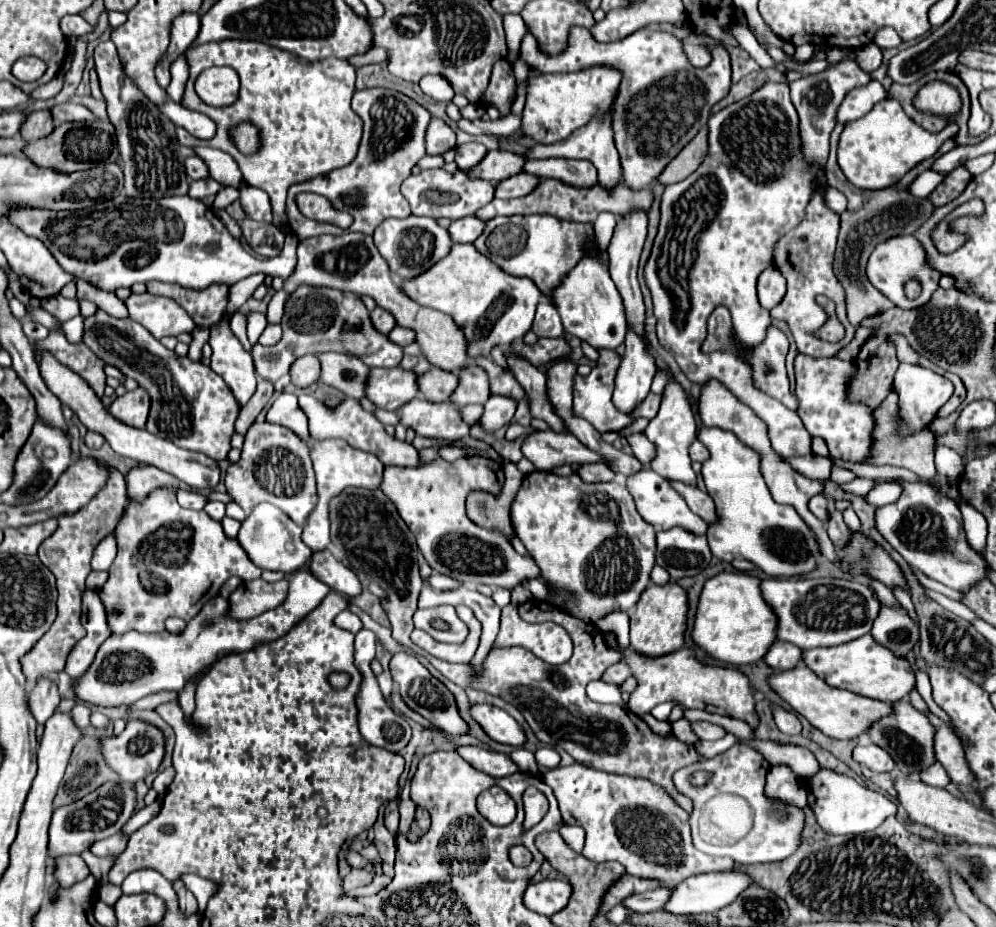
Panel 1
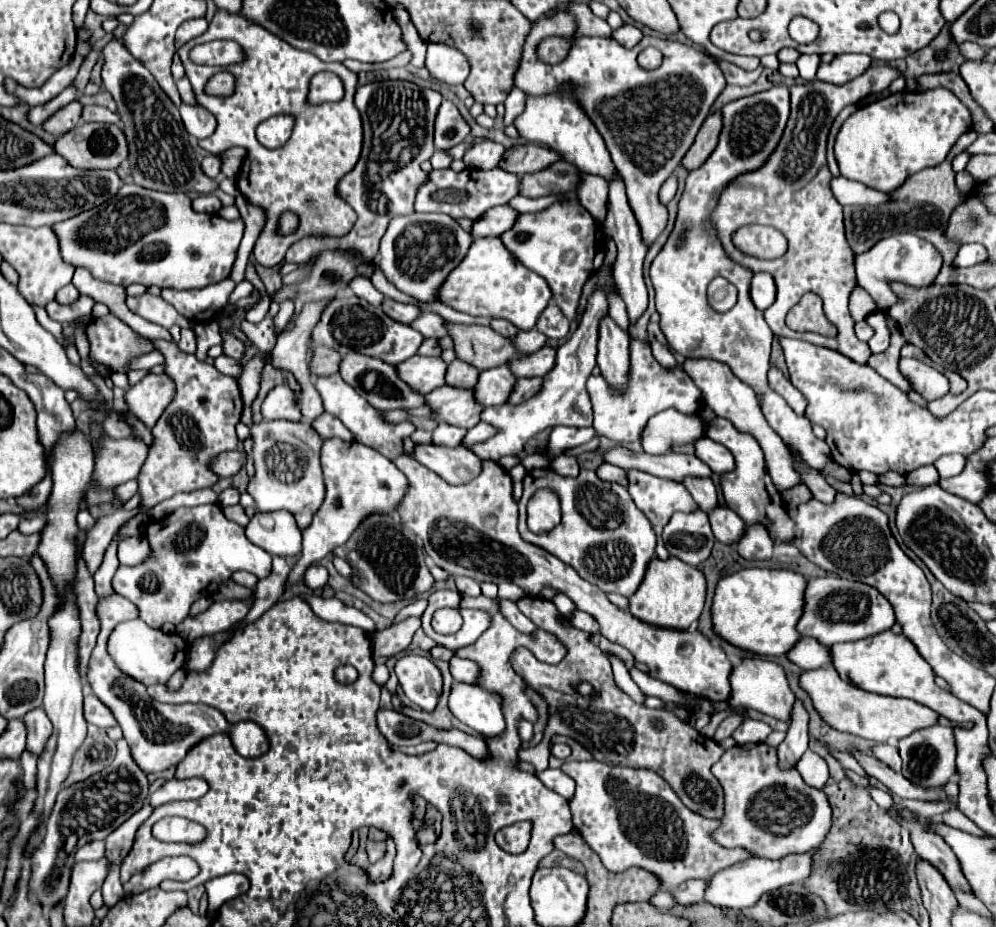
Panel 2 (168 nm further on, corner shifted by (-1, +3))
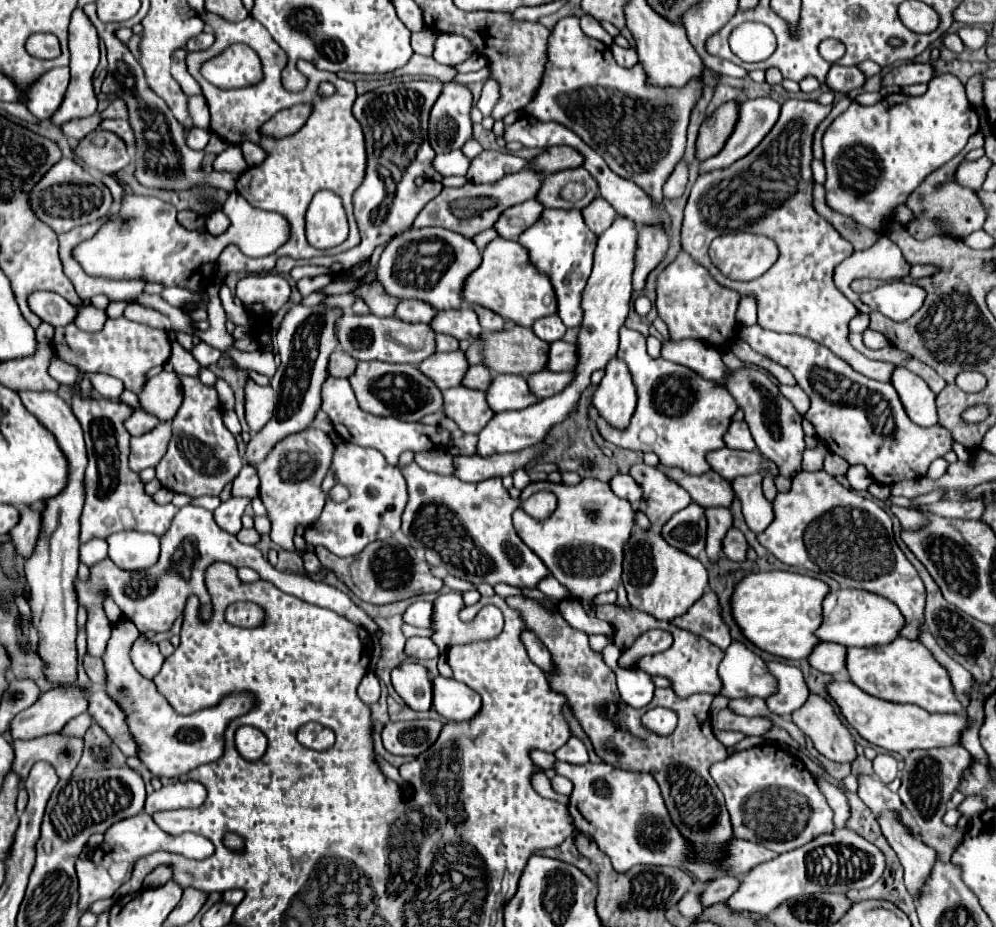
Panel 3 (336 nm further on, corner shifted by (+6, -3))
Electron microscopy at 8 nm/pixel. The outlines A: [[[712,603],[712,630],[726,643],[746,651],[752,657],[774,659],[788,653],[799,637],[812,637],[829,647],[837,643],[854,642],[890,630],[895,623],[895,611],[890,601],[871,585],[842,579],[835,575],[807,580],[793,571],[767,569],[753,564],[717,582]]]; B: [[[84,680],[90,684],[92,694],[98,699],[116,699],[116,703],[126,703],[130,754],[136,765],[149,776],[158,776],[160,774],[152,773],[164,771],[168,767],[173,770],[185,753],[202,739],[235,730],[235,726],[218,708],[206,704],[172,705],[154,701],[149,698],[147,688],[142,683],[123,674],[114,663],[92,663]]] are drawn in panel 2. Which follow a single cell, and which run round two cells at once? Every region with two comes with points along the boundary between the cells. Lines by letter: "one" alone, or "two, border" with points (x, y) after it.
A: two, border (807, 580), (803, 593), (801, 614), (795, 625), (796, 630), (801, 635)
B: one

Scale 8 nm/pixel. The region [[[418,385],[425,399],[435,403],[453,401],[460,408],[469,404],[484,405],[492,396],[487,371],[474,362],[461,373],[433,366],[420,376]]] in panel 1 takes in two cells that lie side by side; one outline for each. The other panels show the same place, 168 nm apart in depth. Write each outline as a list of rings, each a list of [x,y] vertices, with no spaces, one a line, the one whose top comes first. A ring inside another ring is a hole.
[[[471,362],[458,373],[458,377],[460,384],[450,399],[456,406],[464,408],[469,404],[484,405],[489,401],[492,392],[488,373],[482,366]]]
[[[433,366],[418,379],[422,396],[435,403],[450,401],[458,384],[460,384],[458,373],[447,372],[437,366]]]

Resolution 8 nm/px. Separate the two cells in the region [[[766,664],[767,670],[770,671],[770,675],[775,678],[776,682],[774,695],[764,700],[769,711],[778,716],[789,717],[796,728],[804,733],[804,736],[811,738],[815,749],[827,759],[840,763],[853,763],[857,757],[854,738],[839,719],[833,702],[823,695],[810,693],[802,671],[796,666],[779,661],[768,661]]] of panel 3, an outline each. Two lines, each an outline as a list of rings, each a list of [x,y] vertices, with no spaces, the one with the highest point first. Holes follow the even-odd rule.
[[[768,661],[766,664],[770,675],[775,678],[776,692],[765,698],[765,704],[771,713],[790,717],[791,712],[799,710],[810,695],[803,673],[796,666],[779,661]]]
[[[810,693],[809,698],[806,699],[806,703],[803,703],[799,707],[799,710],[791,712],[789,718],[796,725],[796,728],[804,733],[804,736],[811,738],[815,749],[821,755],[827,757],[827,759],[840,763],[853,763],[855,761],[857,752],[855,750],[854,738],[849,729],[839,719],[840,717],[838,712],[835,712],[833,702],[829,701],[827,697]]]

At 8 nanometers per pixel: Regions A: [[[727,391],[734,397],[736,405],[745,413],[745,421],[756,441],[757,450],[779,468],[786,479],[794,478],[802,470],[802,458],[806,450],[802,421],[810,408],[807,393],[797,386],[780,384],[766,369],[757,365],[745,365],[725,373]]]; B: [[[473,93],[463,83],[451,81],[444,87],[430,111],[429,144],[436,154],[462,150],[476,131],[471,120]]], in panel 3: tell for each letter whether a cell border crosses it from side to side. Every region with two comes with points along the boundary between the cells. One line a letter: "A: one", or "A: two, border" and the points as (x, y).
A: two, border (780, 384), (778, 386), (779, 391), (803, 416)
B: one

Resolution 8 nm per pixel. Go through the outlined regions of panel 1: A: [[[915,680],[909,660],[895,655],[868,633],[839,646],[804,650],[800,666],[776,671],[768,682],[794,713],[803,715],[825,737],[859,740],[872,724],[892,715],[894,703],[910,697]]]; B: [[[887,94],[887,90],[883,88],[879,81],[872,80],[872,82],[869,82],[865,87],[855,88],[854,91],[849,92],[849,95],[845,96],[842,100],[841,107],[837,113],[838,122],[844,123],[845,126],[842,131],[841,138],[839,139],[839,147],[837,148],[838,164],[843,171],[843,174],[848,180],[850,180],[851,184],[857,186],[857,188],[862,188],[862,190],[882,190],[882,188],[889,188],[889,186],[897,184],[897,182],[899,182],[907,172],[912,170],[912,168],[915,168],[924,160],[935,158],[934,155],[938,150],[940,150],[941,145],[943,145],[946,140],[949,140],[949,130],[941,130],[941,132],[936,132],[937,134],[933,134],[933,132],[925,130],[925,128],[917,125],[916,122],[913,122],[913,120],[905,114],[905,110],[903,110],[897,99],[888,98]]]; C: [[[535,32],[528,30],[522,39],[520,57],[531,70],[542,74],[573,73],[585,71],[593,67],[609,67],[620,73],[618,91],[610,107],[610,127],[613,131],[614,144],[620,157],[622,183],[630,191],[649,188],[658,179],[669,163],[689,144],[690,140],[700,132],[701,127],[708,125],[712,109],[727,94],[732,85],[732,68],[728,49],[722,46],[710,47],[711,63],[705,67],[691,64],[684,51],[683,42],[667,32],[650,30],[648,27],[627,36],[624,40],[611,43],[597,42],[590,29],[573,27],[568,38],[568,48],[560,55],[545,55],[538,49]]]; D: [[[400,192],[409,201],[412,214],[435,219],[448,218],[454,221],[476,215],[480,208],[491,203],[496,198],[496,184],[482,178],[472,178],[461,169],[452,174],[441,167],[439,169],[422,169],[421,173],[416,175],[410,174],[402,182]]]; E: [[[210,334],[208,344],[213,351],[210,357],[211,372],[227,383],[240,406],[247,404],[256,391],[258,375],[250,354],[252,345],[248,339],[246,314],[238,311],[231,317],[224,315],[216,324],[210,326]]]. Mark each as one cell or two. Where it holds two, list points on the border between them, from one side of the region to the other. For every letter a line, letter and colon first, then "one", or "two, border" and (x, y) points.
A: two, border (802, 663), (810, 667), (829, 684), (848, 689), (866, 697), (873, 697), (893, 703)
B: two, border (887, 98), (879, 101), (861, 117), (844, 123)
C: one
D: one
E: two, border (230, 317), (229, 326), (231, 330), (241, 345), (249, 351)

